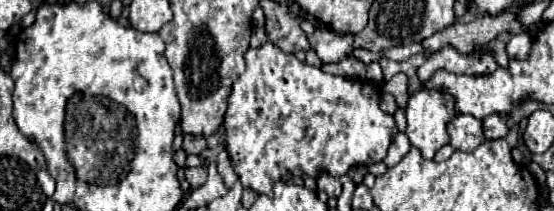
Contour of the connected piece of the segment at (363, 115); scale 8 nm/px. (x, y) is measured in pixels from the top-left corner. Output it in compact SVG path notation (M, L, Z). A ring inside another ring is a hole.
M266 42L264 46L250 48L246 52L246 70L236 80L236 84L232 88L232 94L228 98L228 114L224 116L224 130L226 130L226 150L228 150L228 156L230 156L232 168L234 168L236 176L238 176L238 180L242 182L242 186L254 190L256 194L270 194L272 186L276 182L288 182L288 176L300 176L300 178L312 176L312 178L318 178L322 172L326 172L326 174L330 174L334 178L340 178L352 166L360 166L360 164L370 166L374 162L384 160L384 156L388 152L388 146L390 146L390 140L398 132L398 126L396 126L396 122L394 122L394 118L390 114L380 110L380 88L378 86L374 86L374 84L370 84L366 80L352 80L352 78L342 78L342 76L334 76L334 74L322 72L320 68L314 68L314 66L310 66L306 62L300 62L294 54L282 52L272 42Z

